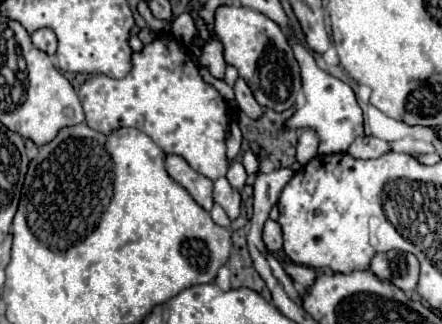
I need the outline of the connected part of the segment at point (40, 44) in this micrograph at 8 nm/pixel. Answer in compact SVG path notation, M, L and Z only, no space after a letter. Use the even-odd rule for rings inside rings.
M38 29L36 33L32 33L32 43L36 49L44 51L50 57L56 53L56 35L50 29Z

